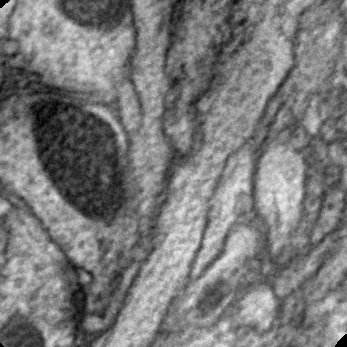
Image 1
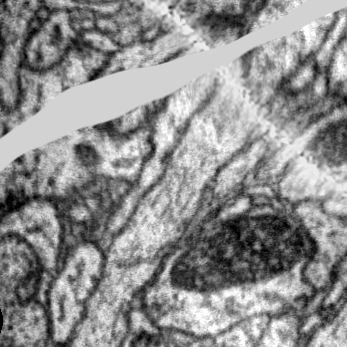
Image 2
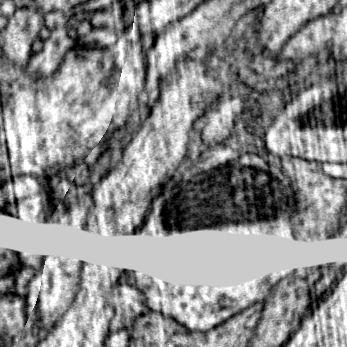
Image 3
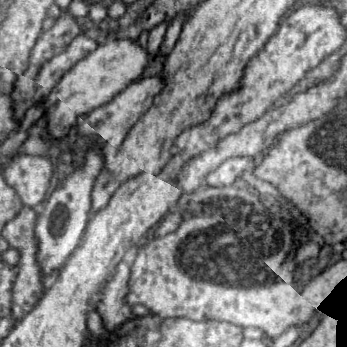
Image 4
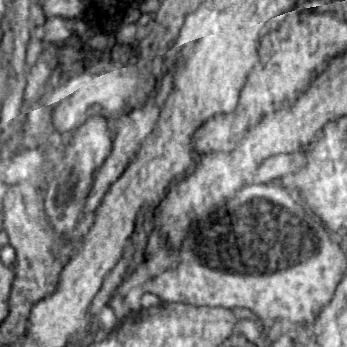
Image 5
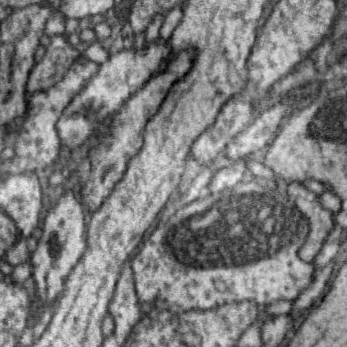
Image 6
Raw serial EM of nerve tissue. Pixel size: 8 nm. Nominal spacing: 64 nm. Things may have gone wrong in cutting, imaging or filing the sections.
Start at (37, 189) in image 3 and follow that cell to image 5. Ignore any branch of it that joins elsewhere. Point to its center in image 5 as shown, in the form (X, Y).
(26, 167)

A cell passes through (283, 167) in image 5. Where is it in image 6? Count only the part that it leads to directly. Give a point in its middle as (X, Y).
(225, 179)

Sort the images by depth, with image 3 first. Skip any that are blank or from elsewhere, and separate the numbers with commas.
3, 2, 6, 4, 1, 5

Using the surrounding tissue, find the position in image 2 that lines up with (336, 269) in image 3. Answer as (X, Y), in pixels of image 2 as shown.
(343, 288)

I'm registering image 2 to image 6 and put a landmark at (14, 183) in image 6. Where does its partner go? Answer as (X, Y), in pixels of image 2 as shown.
(28, 205)

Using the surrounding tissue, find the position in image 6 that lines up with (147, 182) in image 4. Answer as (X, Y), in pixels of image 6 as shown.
(134, 180)

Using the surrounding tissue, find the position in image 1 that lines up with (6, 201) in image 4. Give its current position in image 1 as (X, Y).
(249, 338)

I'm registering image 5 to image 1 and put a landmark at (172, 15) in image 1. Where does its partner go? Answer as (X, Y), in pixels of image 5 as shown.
(321, 84)

